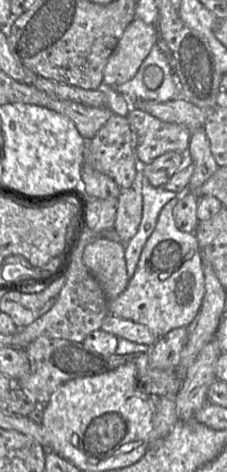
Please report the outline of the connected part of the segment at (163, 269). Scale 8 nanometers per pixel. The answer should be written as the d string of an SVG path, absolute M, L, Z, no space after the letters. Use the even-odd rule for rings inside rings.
M177 197L161 210L154 231L145 243L134 275L126 289L109 302L109 314L146 326L158 338L179 327L187 327L197 315L205 293L203 258L194 233L180 231L175 225L173 209Z

